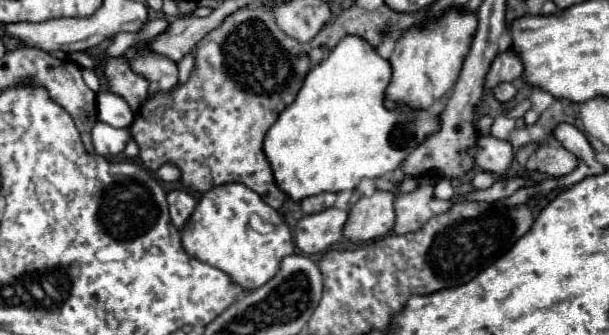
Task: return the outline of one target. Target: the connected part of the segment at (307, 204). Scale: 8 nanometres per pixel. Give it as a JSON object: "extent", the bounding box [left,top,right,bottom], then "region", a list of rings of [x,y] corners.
{"extent":[301,194,325,214],"region":[[[317,194],[317,196],[309,196],[309,198],[303,198],[301,200],[301,210],[303,214],[315,214],[315,212],[321,212],[325,206],[323,206],[323,194]]]}

